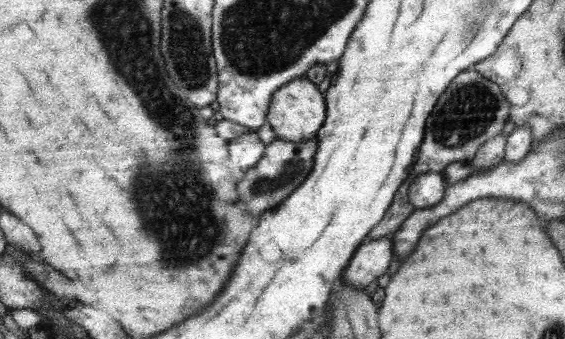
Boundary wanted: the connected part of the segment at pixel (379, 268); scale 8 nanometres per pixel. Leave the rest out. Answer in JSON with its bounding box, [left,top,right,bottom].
[340,236,393,289]

